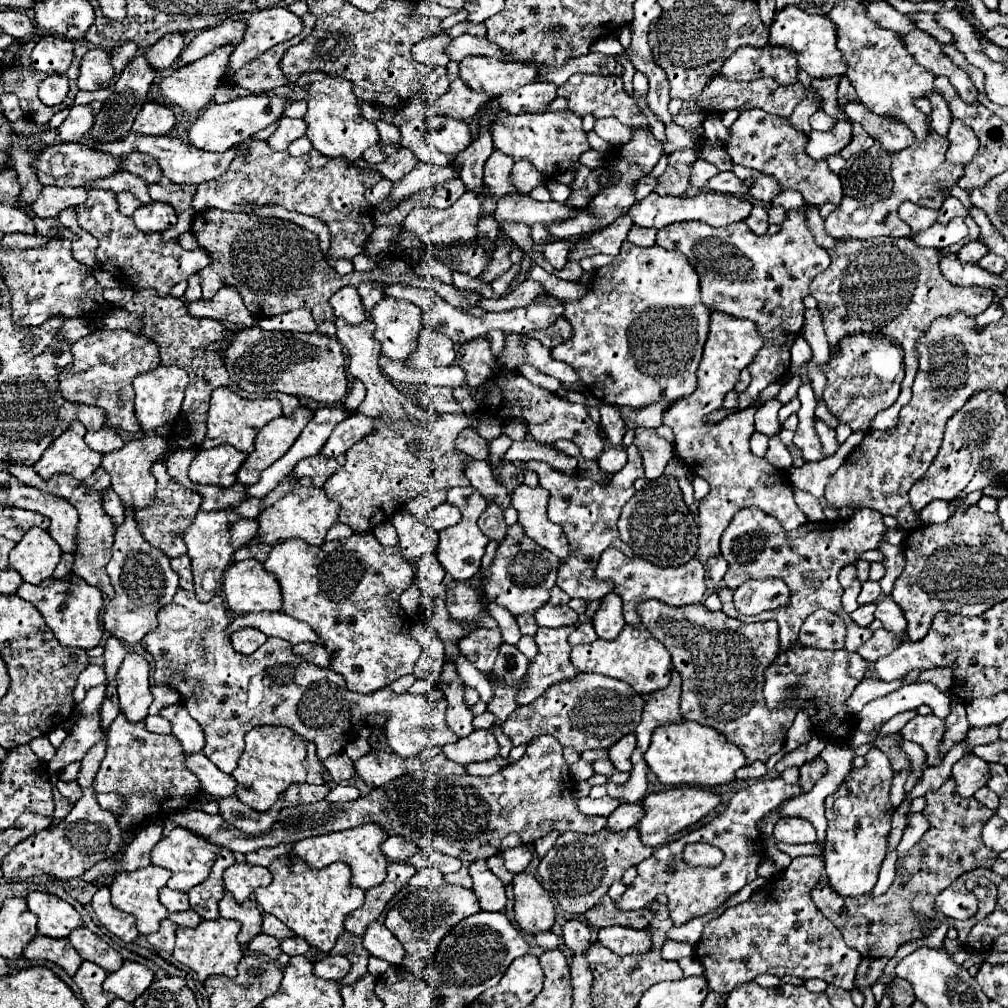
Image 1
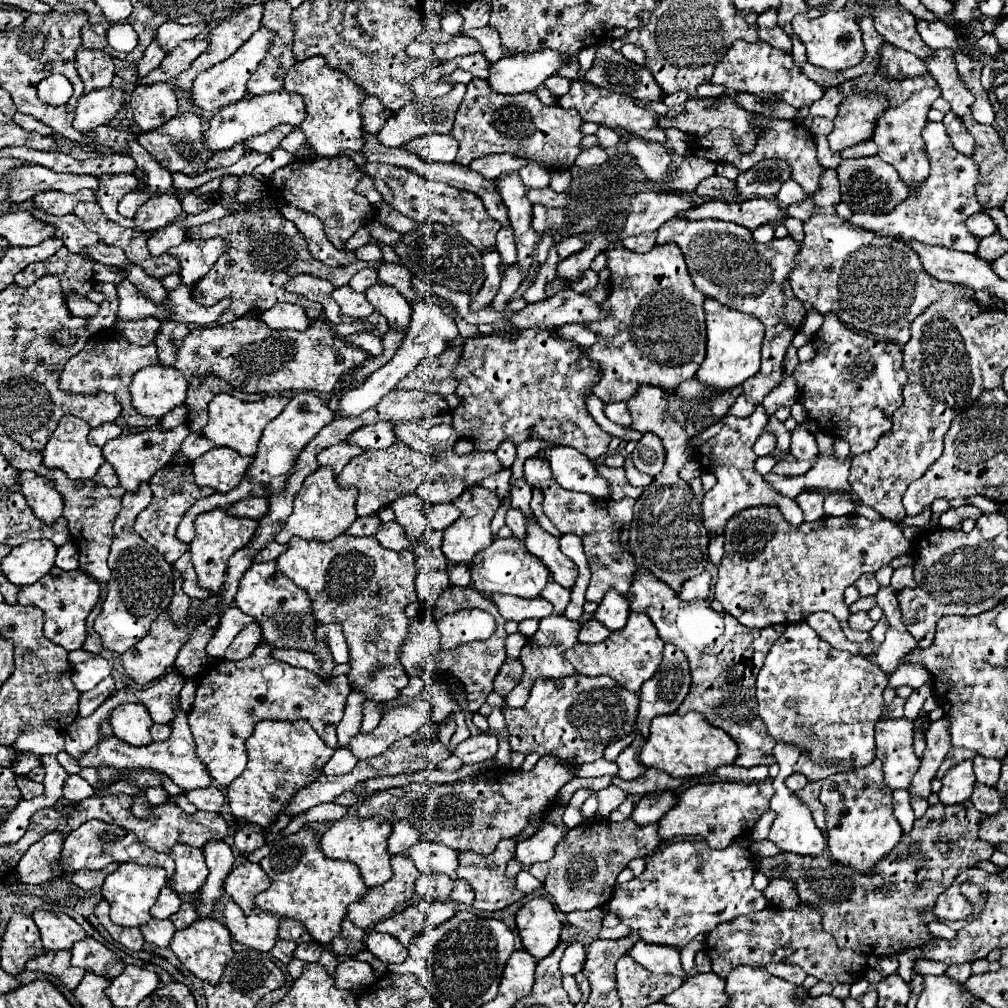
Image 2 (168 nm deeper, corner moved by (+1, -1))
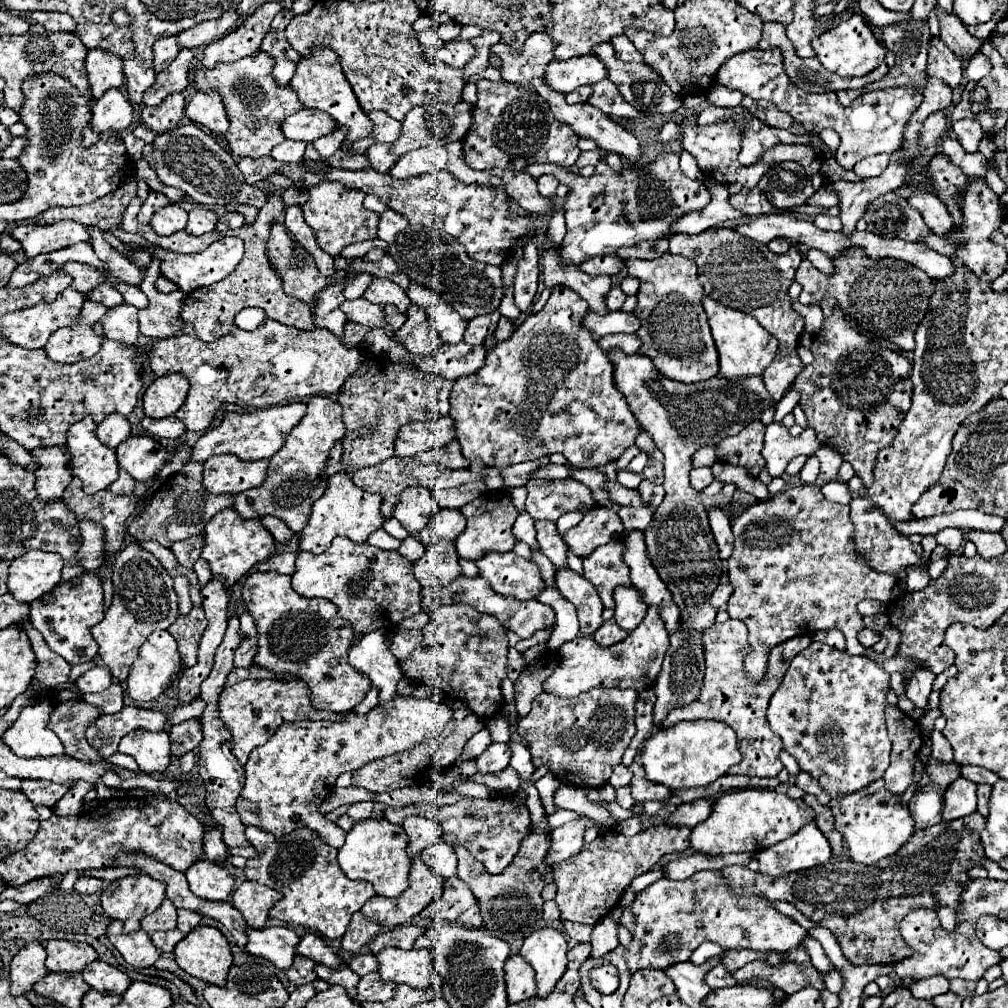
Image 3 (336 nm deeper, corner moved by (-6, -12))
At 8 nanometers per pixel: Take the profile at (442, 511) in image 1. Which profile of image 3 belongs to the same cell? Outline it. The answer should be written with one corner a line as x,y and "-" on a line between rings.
435,510
423,530
419,532
419,540
423,546
431,546
441,540
455,540
465,528
465,516
459,510

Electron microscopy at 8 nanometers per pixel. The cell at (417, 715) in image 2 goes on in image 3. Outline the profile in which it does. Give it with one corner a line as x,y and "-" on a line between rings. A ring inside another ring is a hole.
395,696
393,702
377,706
365,716
351,712
343,722
285,722
271,740
251,752
245,764
245,786
237,798
241,822
265,828
277,838
297,828
311,828
311,814
319,814
323,798
327,798
339,774
437,738
451,716
453,712
441,702
-
297,808
309,810
309,816
299,814

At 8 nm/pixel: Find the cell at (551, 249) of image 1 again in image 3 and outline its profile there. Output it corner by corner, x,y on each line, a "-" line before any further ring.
593,256
593,260
585,260
585,264
579,264
579,268
591,276
597,274
613,276
623,268
623,262
617,256

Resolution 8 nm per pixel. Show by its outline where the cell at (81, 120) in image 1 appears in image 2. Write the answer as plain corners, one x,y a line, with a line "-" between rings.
104,87
86,93
76,105
74,127
78,131
92,131
98,125
110,123
122,111
122,99
124,91
120,87

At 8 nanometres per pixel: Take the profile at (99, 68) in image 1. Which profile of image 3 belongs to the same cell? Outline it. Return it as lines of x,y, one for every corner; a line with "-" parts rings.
89,50
85,58
85,70
95,98
99,98
109,88
121,88
125,82
123,60
111,52

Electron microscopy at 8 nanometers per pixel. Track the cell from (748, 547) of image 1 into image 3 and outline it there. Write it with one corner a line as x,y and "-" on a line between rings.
799,484
775,494
769,500
749,506
731,522
731,528
735,548
727,560
727,576
729,584
733,584
733,596
729,598
727,612
731,618
741,620
749,628
751,652
745,658
745,674
749,680
759,682
763,678
763,662
773,646
793,636
811,636
817,630
837,628
845,634
849,654
865,654
865,646
861,646
857,640
859,630
863,630
863,616
855,610
855,606
865,598
889,602
891,588
897,580
893,580
889,574
873,572
865,560
857,560
857,552
853,552
853,522
849,520
847,506
825,500
821,486
817,484

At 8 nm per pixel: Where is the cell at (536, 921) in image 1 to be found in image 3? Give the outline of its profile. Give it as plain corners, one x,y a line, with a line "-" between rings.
555,928
531,932
519,952
537,972
537,996
547,996
567,968
567,940

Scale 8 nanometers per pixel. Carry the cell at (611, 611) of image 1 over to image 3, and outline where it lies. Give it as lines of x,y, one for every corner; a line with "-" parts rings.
623,586
615,590
613,598
615,598
615,622
619,624
619,628
627,632
635,630
647,612
647,606
641,600
639,592
633,586
627,588

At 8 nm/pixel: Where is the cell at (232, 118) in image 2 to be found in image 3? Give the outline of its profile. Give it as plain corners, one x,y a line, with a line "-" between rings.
303,108
297,114
285,118
281,122
281,128
283,128
285,138
289,138
289,140
313,142
313,140
329,134
335,128
335,120
321,110

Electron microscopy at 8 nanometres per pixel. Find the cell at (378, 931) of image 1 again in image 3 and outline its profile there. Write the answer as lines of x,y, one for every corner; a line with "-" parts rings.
383,948
375,954
375,958
379,962
379,974
383,980
407,984
419,990
437,982
429,950

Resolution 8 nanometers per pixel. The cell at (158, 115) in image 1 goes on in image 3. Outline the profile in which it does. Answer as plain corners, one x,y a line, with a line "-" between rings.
169,94
159,106
145,106
141,112
141,122
157,134
177,128
183,116
185,100
181,94

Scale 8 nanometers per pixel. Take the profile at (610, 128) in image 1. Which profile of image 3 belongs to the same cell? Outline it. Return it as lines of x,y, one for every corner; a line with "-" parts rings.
601,148
591,150
591,152
583,152
583,154
579,156
579,160
577,160
577,168
583,168
583,166
587,166
587,164
597,164
597,162
603,160
603,158
605,158
605,152
603,152

